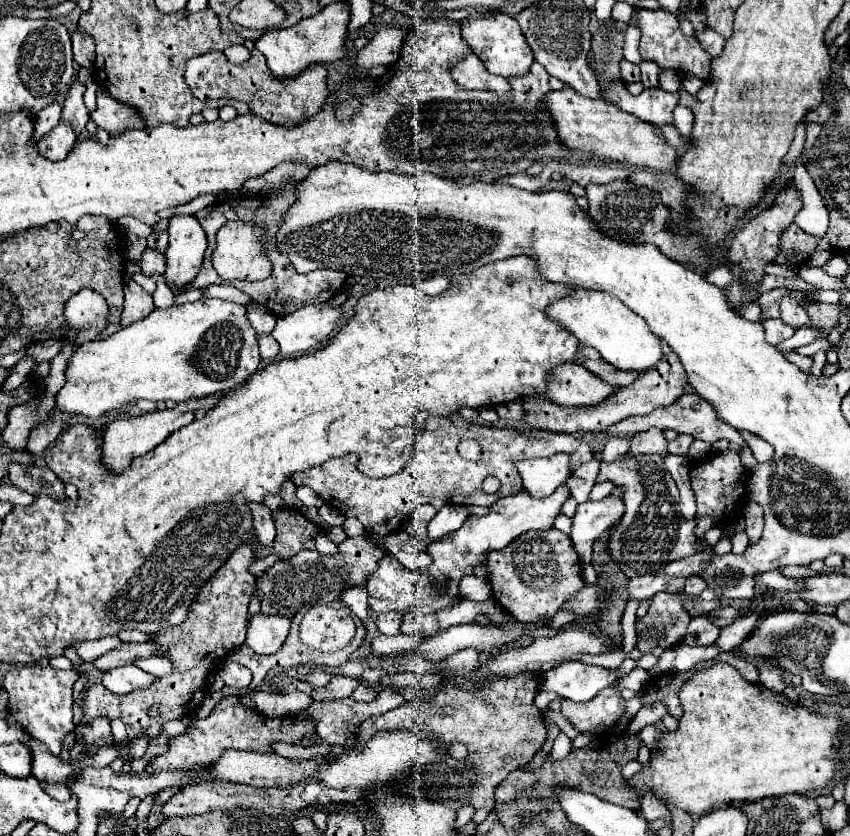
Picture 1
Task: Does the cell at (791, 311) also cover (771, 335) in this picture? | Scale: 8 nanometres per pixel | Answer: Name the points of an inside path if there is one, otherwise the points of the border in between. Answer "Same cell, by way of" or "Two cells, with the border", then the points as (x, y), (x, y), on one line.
Two cells, with the border (780, 318), (782, 319), (782, 321), (784, 321), (784, 323), (787, 323), (789, 326), (795, 327), (797, 330)

